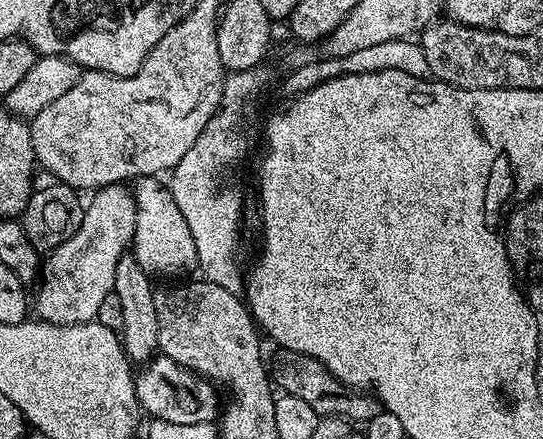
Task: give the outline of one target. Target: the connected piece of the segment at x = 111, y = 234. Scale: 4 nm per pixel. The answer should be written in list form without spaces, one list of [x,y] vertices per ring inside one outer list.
[[[111,183],[93,195],[92,200],[87,200],[82,225],[78,225],[74,237],[47,252],[43,260],[40,288],[36,295],[34,291],[34,311],[43,322],[78,325],[98,320],[102,301],[114,289],[114,269],[132,246],[136,215],[133,192],[127,186]]]

